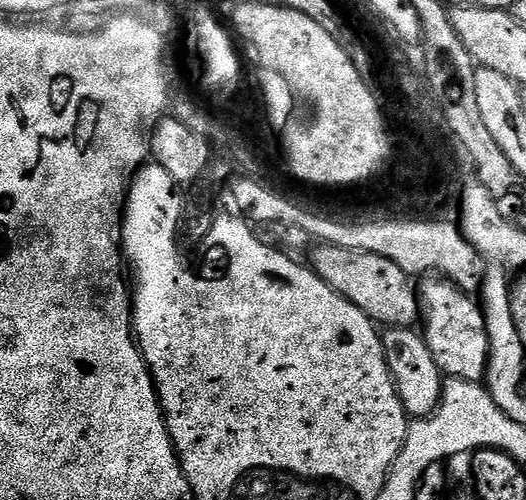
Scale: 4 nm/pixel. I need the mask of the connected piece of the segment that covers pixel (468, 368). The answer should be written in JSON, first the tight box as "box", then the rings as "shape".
{"box":[419,275,489,382],"shape":[[[429,275],[425,279],[419,285],[420,318],[423,325],[425,321],[423,336],[435,363],[446,378],[480,382],[489,368],[489,332],[485,326],[484,308],[470,294],[440,275]]]}

